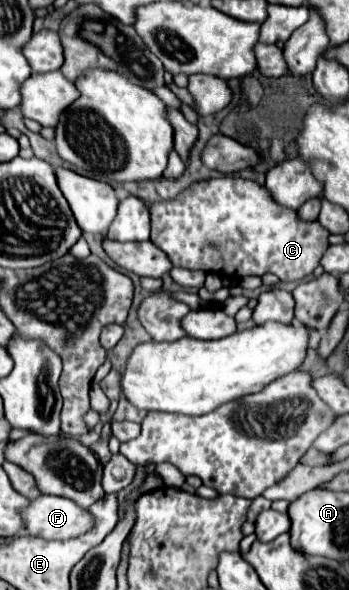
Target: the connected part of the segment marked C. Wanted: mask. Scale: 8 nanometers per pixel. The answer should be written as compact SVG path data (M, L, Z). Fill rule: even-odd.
M223 176L201 180L191 184L173 200L151 204L151 242L167 254L173 266L213 272L233 280L249 274L263 276L267 272L275 274L281 282L303 280L319 266L321 256L329 248L327 238L329 232L319 222L301 220L295 210L279 206L265 186L259 186L257 182L245 178Z

